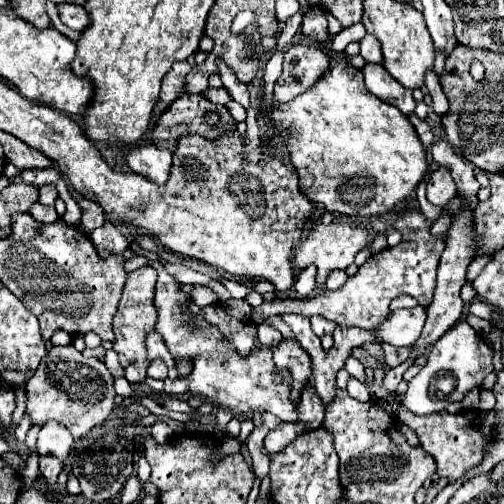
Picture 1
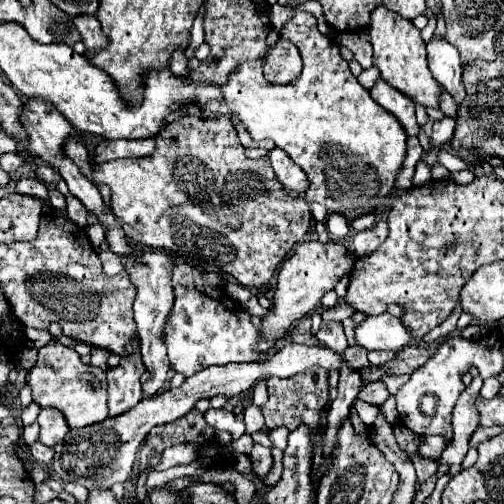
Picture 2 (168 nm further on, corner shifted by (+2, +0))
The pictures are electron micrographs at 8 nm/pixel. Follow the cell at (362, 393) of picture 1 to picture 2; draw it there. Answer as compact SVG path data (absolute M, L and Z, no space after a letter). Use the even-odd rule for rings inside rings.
M358 398L356 404L354 404L354 408L356 408L356 412L358 412L358 416L360 416L360 420L364 424L368 424L368 426L374 424L374 420L378 416L378 408L374 404L368 404L368 402L364 402L364 400Z

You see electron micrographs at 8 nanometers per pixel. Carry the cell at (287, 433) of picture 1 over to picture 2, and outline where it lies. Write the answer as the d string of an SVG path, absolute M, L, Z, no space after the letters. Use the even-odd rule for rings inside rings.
M272 448L271 450L273 457L273 467L271 471L262 478L262 482L267 486L274 486L280 480L283 472L283 451L277 448Z

